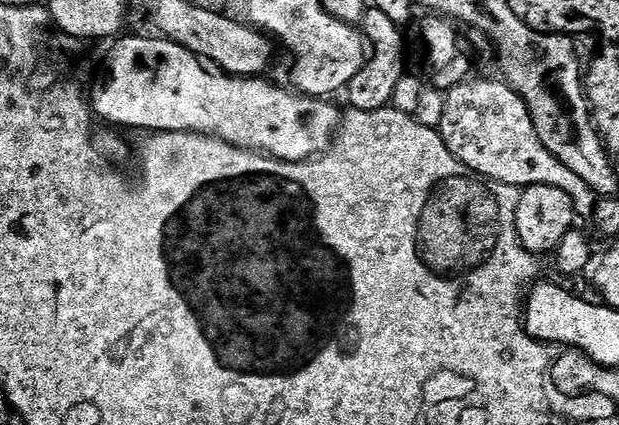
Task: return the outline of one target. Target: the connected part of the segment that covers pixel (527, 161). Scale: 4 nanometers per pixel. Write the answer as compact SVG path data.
M473 78L444 95L441 122L438 122L437 129L449 152L455 154L469 171L488 180L515 185L522 190L539 184L563 190L572 200L574 215L578 219L592 219L599 199L597 193L579 174L572 173L547 150L535 131L526 103L506 82L497 80Z

